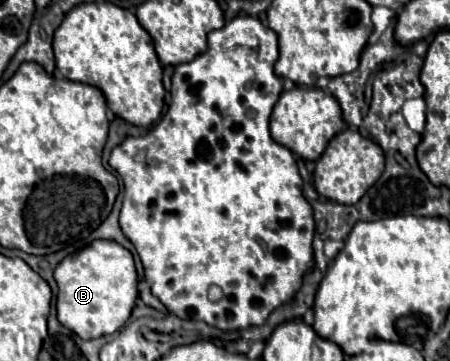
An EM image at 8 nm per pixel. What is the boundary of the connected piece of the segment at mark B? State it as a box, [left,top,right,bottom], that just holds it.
[54,240,138,340]

